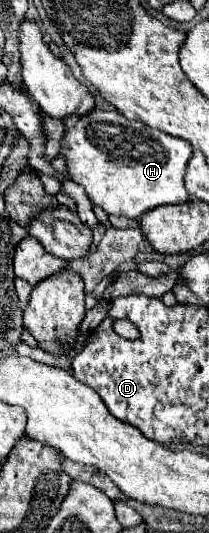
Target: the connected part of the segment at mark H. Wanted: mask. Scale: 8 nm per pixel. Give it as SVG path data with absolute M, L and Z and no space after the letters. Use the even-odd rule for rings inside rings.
M94 110L86 116L82 116L72 130L64 134L66 150L64 160L68 168L70 180L80 184L86 192L92 204L102 208L108 216L126 216L126 218L140 218L144 212L164 206L164 204L180 204L190 200L186 188L184 188L184 172L186 162L192 154L192 146L184 142L182 138L172 138L168 134L162 134L160 130L152 130L144 126L144 122L128 120L116 110Z

